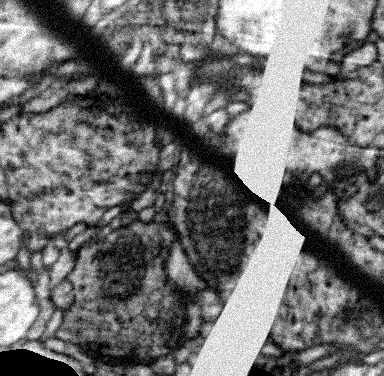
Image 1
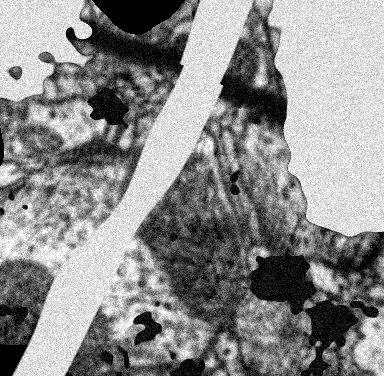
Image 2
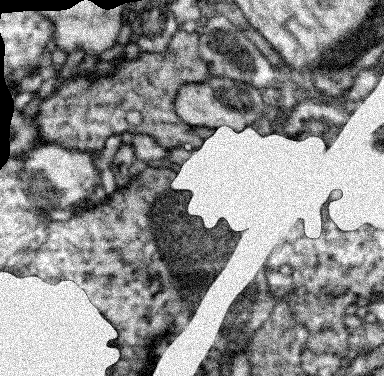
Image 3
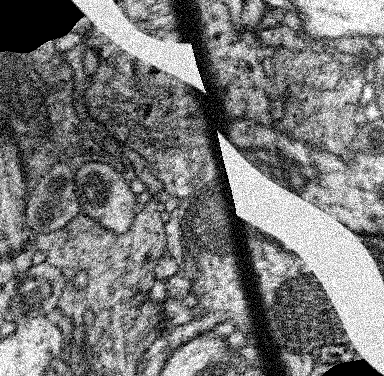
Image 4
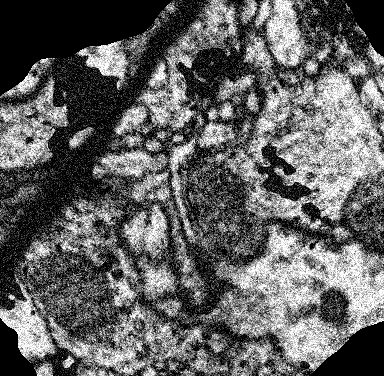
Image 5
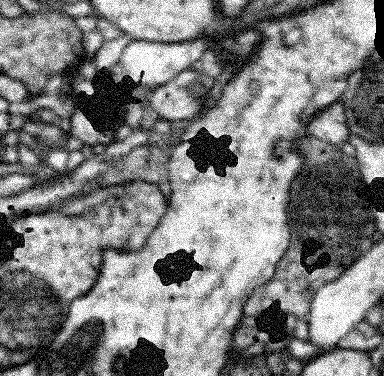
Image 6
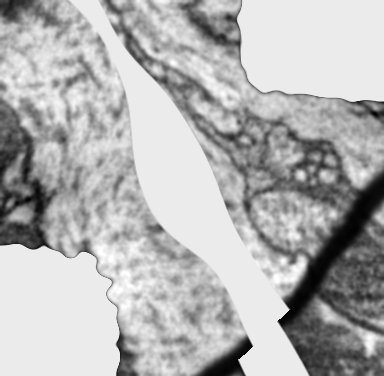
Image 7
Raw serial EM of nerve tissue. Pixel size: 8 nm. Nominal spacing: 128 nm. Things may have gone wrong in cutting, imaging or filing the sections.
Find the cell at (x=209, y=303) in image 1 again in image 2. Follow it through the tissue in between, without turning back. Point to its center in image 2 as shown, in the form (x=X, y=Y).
(x=211, y=363)

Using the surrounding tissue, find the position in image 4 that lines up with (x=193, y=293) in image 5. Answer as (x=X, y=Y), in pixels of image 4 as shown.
(x=252, y=112)

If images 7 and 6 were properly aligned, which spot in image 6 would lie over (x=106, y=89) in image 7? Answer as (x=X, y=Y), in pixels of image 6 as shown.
(x=257, y=67)

